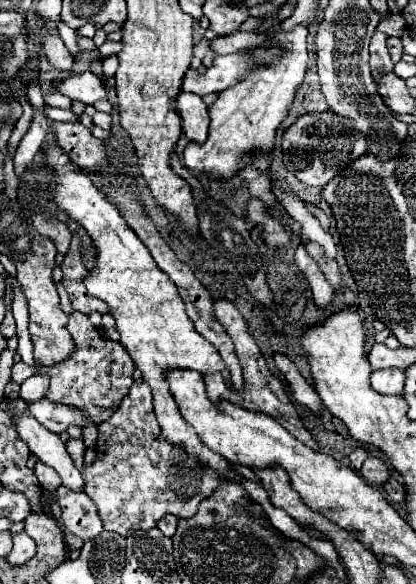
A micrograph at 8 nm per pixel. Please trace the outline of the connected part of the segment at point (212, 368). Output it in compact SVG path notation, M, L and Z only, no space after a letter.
M56 143L46 145L40 153L44 155L44 167L54 173L46 187L48 197L58 205L60 211L64 211L78 225L82 225L92 237L92 241L96 243L96 247L100 247L100 255L96 255L94 267L88 271L88 275L84 275L84 283L86 283L86 289L94 297L106 301L108 313L116 321L120 343L132 357L134 365L142 371L144 381L150 385L152 399L154 399L154 413L162 427L162 435L170 443L182 445L186 451L196 455L208 467L216 469L222 481L228 481L226 479L228 473L236 473L236 471L230 469L226 459L222 459L218 453L206 447L196 435L196 431L192 429L192 425L188 425L182 419L178 405L168 389L168 383L164 381L164 373L168 369L194 369L204 375L222 373L226 383L232 385L230 373L224 367L224 361L220 359L212 343L208 343L194 329L194 323L188 319L184 311L184 303L176 291L176 285L168 279L168 275L164 275L156 267L144 243L136 237L136 233L132 233L132 229L126 225L126 221L116 211L116 207L110 205L100 195L92 179L84 171L80 171L80 167L76 169L76 165L72 165L68 155Z

